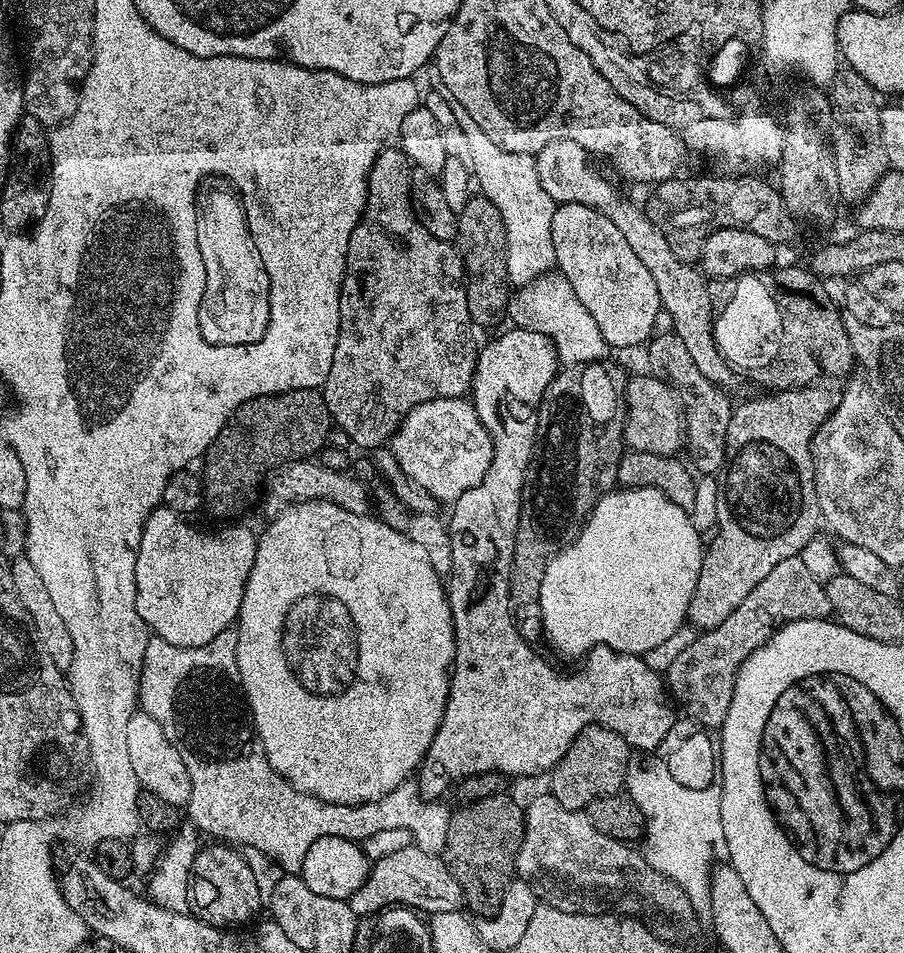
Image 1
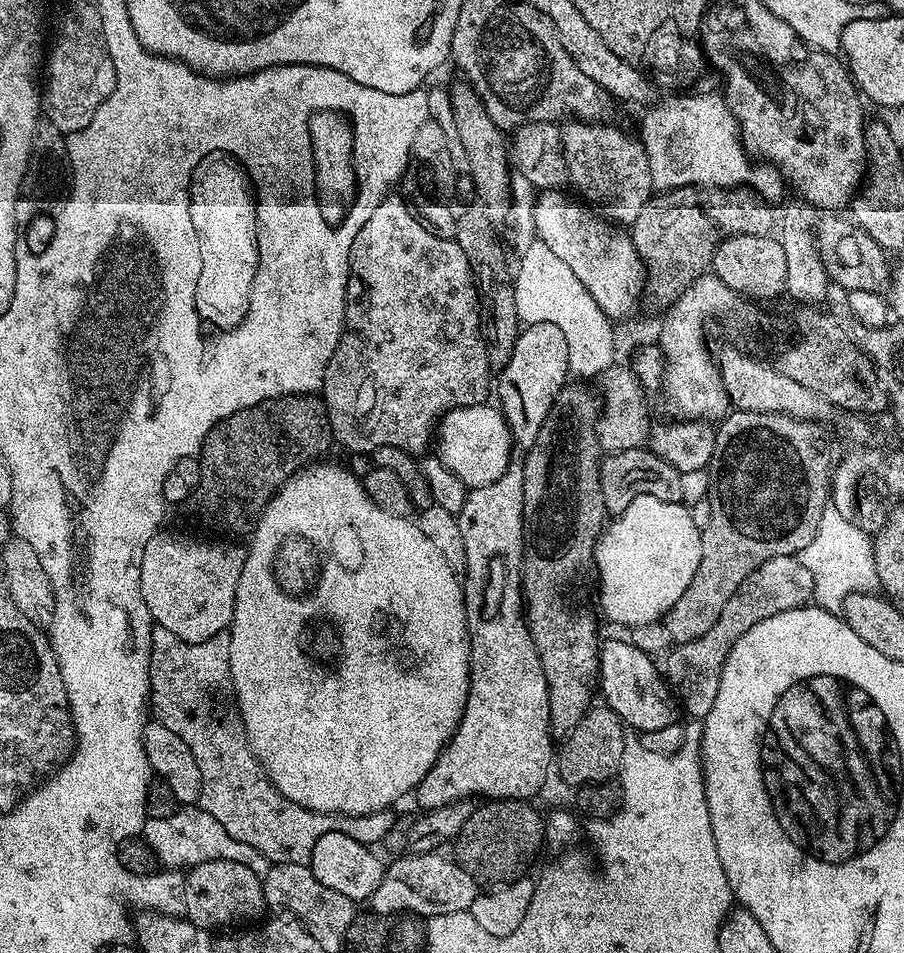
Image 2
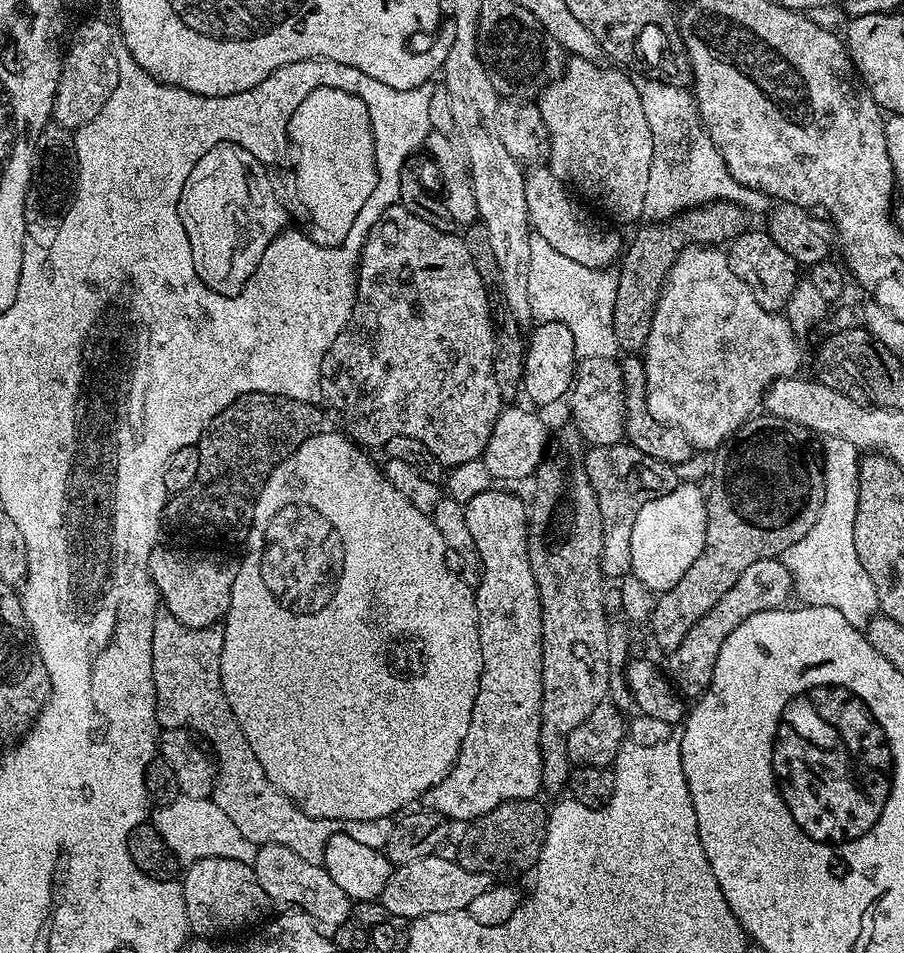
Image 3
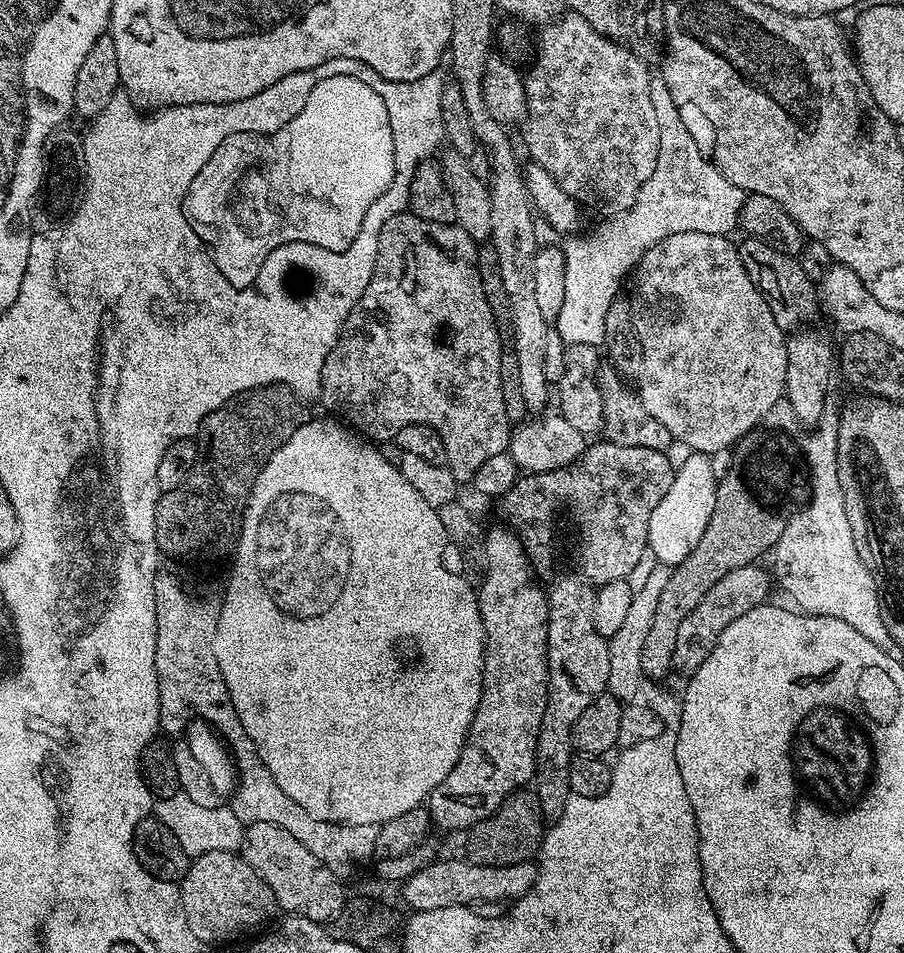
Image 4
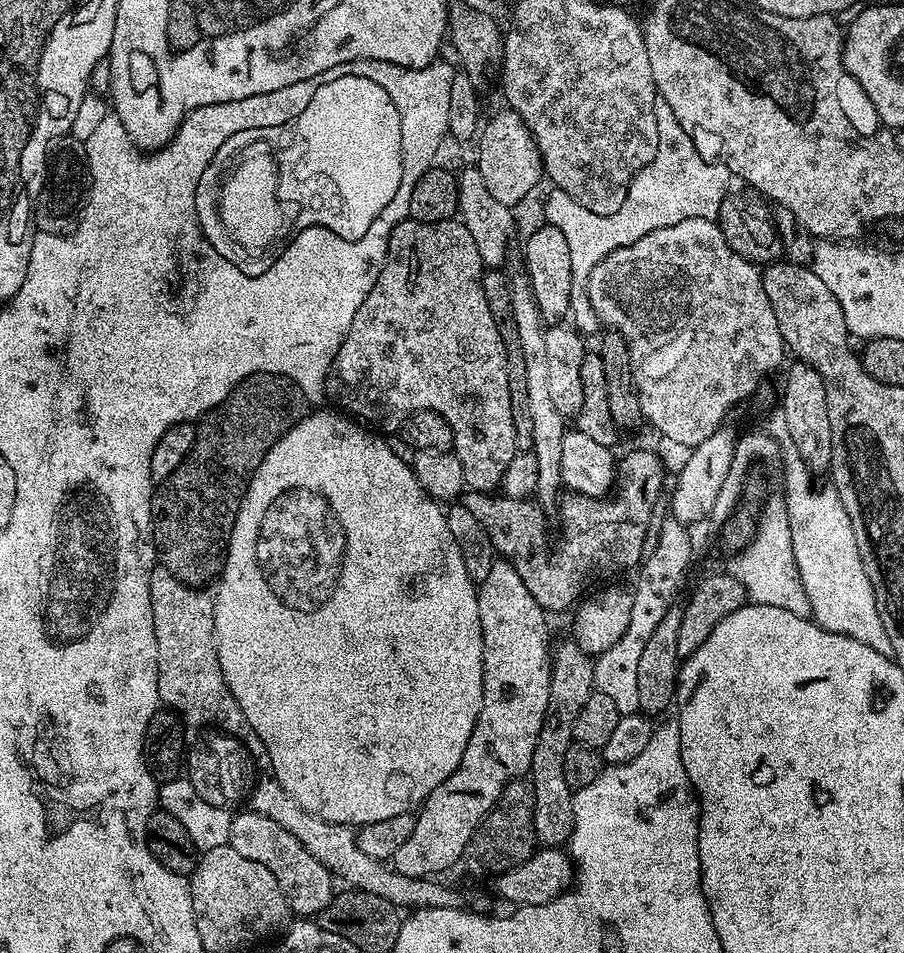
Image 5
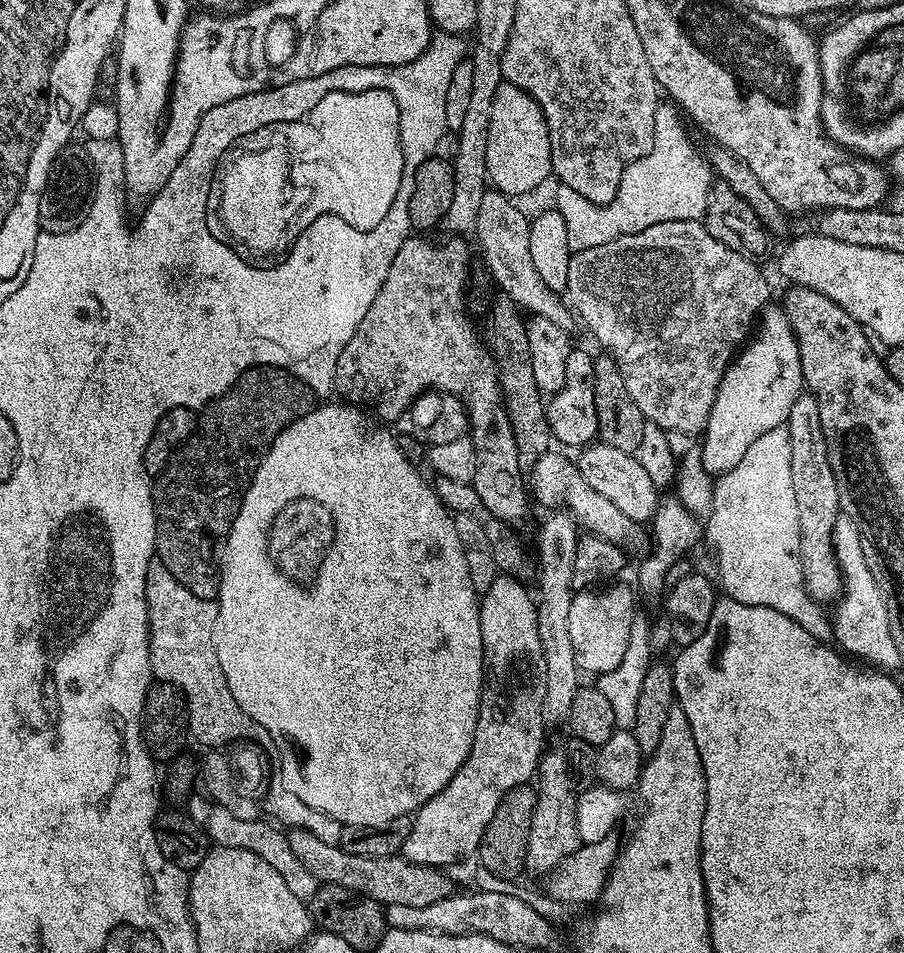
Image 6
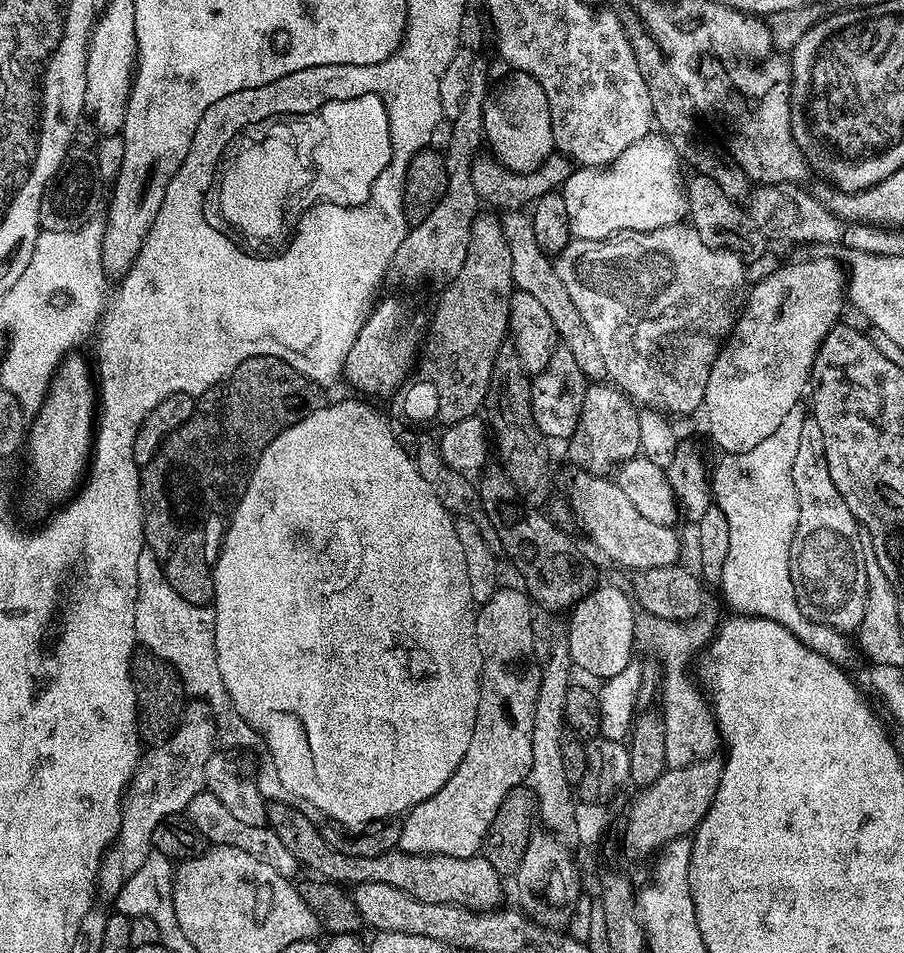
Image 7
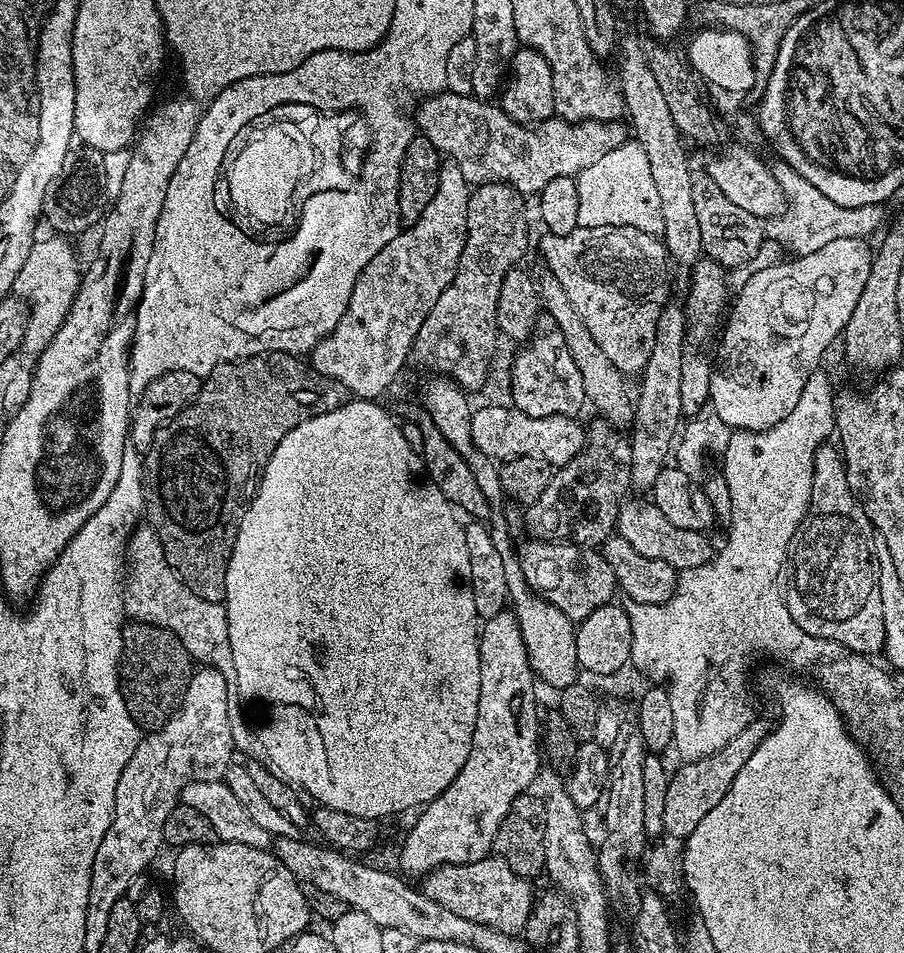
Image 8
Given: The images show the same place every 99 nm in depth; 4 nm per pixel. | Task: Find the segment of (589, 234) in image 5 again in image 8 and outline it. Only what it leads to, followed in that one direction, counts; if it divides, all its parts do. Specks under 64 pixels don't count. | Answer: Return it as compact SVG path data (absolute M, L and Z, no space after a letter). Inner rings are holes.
M625 142L610 154L605 154L594 166L586 166L575 177L578 192L577 225L582 228L598 226L634 226L643 232L662 233L662 214L658 206L658 189L650 174L650 162L641 144Z

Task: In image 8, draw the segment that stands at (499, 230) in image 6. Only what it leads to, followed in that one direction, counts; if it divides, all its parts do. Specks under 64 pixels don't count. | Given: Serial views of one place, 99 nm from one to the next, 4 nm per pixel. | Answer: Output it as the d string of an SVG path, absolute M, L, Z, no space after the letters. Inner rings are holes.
M547 270L541 272L541 276L537 275L534 281L536 290L540 293L543 311L550 318L554 318L554 322L558 322L558 330L562 330L562 338L566 338L566 350L570 350L570 358L574 358L574 363L578 365L578 374L582 374L582 390L585 401L589 405L593 404L600 411L597 413L613 428L627 429L632 423L634 400L630 392L628 396L628 388L624 385L625 373L619 372L614 366L614 362L610 362L610 358L606 358L602 346L598 346L598 342L594 342L590 330L586 330L586 322L582 322L582 318L578 318L578 310L574 310L574 306L570 306L570 298L566 298L566 290L562 290L562 286L558 286L558 280Z

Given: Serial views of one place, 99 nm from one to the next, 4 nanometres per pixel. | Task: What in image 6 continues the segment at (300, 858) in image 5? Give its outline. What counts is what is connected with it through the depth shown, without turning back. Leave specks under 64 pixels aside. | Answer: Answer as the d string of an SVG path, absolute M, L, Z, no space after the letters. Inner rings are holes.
M219 806L213 807L208 816L206 823L206 831L208 839L215 847L233 848L234 850L250 850L250 854L258 854L258 858L262 858L262 862L270 862L270 866L274 866L274 870L278 870L278 874L282 874L282 882L286 882L286 887L294 893L294 898L305 902L311 901L312 895L316 893L318 883L310 871L298 862L298 857L290 850L290 842L287 835L275 823L269 822L267 819L259 820L243 820L237 818L235 814L230 814L230 810Z

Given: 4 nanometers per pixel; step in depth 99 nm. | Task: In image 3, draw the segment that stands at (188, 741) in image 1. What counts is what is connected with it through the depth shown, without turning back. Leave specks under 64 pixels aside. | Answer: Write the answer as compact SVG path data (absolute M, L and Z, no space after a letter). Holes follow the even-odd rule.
M160 610L156 613L156 621L154 622L154 638L152 639L152 669L154 670L154 690L158 690L160 694L160 716L164 716L164 720L168 720L168 730L181 730L180 728L189 728L188 732L195 734L203 743L208 743L212 747L211 755L214 757L214 767L216 769L216 786L215 791L225 792L228 795L226 801L226 809L231 821L238 826L239 833L243 838L248 838L250 842L257 846L261 844L277 844L278 846L286 846L290 850L294 850L294 854L298 854L298 858L306 858L306 862L314 862L323 865L324 851L326 850L326 842L336 832L345 832L350 834L350 838L354 838L358 842L364 843L366 846L380 850L383 849L384 843L387 842L388 836L394 831L396 820L389 818L386 820L323 820L322 818L314 818L308 816L297 804L290 798L286 798L281 792L276 791L276 787L266 778L266 774L262 770L262 766L258 762L258 758L254 758L254 750L250 750L250 746L246 742L246 738L242 734L242 730L238 726L238 718L234 718L234 714L230 710L230 702L226 702L226 694L222 690L222 678L220 677L220 659L222 658L222 642L224 641L223 631L219 627L210 628L191 628L182 622L178 622L178 618L174 618L174 614L170 614L167 610Z

